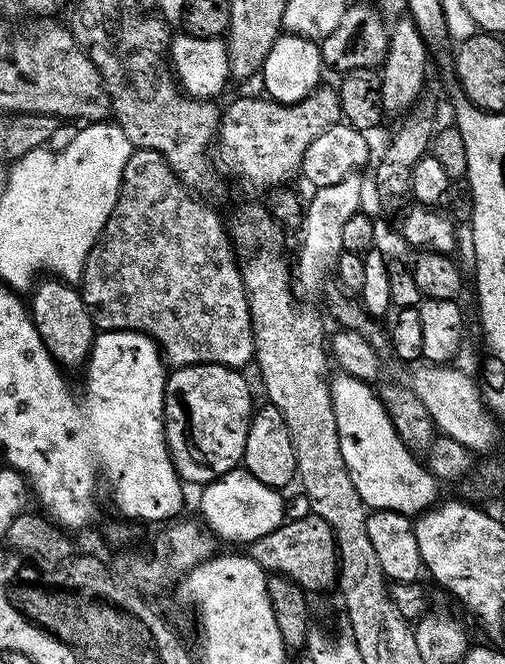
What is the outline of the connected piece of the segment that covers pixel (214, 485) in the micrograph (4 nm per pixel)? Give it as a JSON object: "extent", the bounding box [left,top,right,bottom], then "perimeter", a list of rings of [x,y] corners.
{"extent":[200,466,286,546],"perimeter":[[[237,466],[225,476],[203,485],[200,496],[200,512],[209,532],[221,541],[247,546],[258,538],[270,534],[278,524],[286,520],[286,500],[275,488],[266,486],[254,478],[254,474]]]}

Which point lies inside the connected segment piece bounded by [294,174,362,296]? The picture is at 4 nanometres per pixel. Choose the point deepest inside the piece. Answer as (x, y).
(324, 216)

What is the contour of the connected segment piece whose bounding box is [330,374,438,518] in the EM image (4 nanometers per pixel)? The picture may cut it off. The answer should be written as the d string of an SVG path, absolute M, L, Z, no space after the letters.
M333 375L330 380L338 446L342 462L346 462L350 482L354 482L354 490L358 490L358 498L365 509L400 512L409 518L428 511L438 500L437 481L421 461L420 464L416 461L419 459L400 460L402 445L394 426L384 415L384 404L377 389L353 376L339 375Z

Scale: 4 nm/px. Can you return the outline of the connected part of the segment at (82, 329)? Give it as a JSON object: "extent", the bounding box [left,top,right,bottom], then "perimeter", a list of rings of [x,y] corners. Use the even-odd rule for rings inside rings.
{"extent":[30,278,98,369],"perimeter":[[[44,278],[35,285],[32,294],[30,315],[46,350],[65,369],[79,369],[92,352],[92,343],[96,340],[98,331],[86,310],[86,302],[80,296],[79,287],[63,280]]]}

